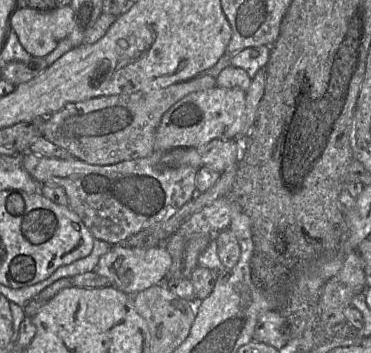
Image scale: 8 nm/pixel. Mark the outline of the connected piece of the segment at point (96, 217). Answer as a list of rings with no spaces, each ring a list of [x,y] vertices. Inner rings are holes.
[[[154,150],[151,155],[144,158],[100,166],[91,165],[79,159],[63,160],[37,156],[28,151],[23,154],[22,166],[36,182],[63,188],[69,200],[68,206],[79,216],[93,238],[113,246],[123,244],[139,231],[161,222],[190,201],[197,193],[197,169],[190,165],[178,167],[163,165],[162,158],[167,152]]]

